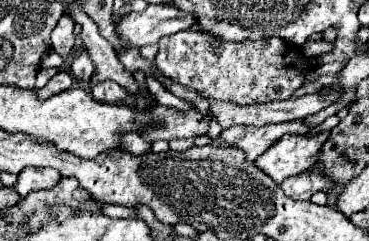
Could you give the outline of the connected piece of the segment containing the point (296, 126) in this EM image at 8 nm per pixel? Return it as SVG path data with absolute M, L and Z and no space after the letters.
M300 120L282 122L282 124L266 124L266 126L234 126L220 134L212 146L236 146L244 150L246 162L254 162L266 148L270 148L284 134L306 134L310 132Z

